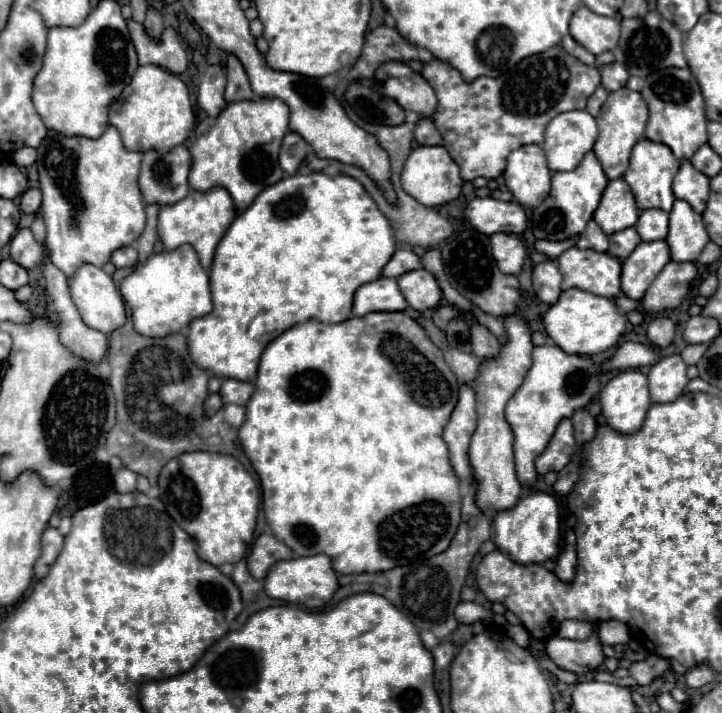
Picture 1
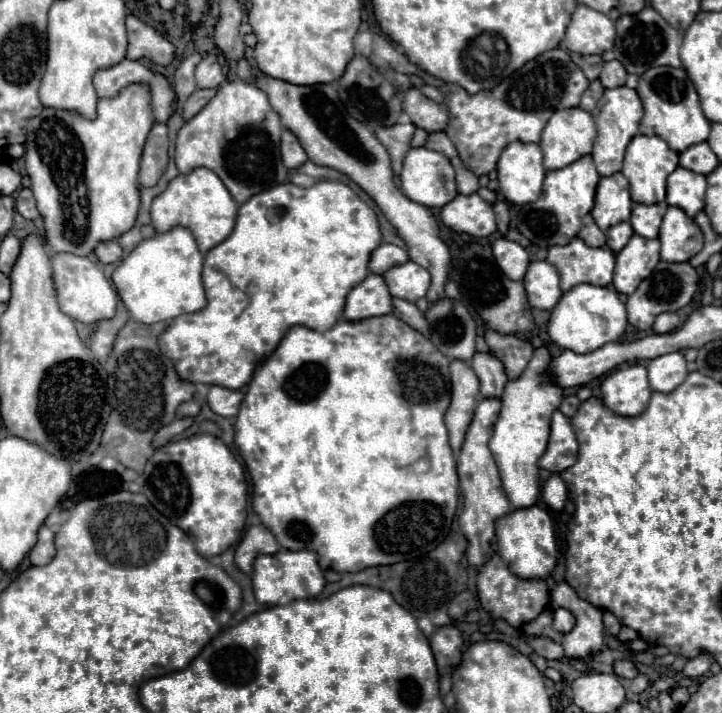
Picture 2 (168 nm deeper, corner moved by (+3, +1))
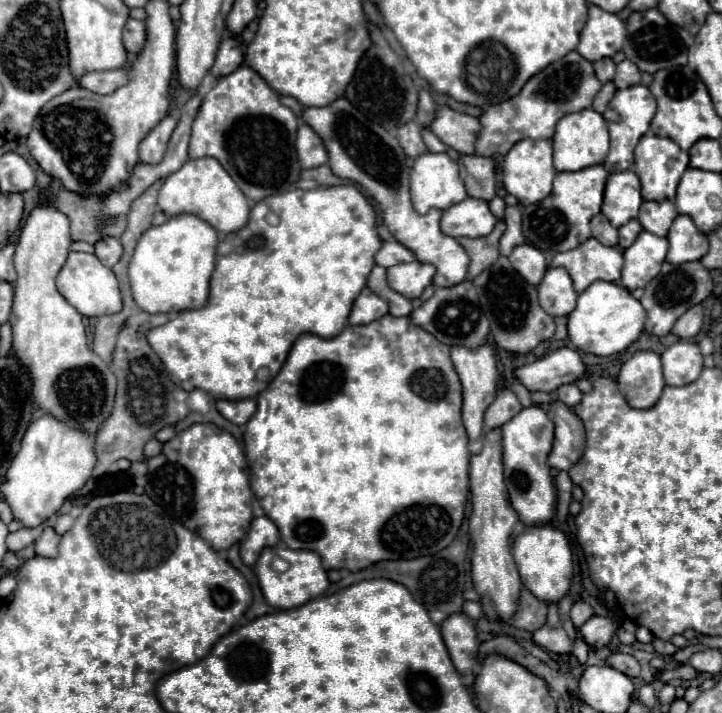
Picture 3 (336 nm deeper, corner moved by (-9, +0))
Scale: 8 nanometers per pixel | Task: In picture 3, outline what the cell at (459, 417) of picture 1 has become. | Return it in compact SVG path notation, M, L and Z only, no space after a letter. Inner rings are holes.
M456 344L450 348L452 352L452 362L454 368L460 376L462 388L464 388L464 408L462 408L462 420L466 426L466 432L470 440L478 440L484 434L484 412L486 408L494 402L496 392L498 392L498 382L500 382L500 372L496 366L496 354L492 344L482 344L478 348L468 348L462 344Z

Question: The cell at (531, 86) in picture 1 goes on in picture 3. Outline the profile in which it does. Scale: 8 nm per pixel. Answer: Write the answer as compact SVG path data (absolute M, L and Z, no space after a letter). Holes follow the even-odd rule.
M576 50L566 54L562 60L554 62L552 66L544 68L540 74L532 76L516 98L508 102L490 106L482 116L482 132L476 140L476 154L478 156L492 156L494 152L506 154L518 140L532 138L532 140L550 140L558 120L564 114L580 112L592 106L592 98L602 88L594 74L592 62L582 58Z

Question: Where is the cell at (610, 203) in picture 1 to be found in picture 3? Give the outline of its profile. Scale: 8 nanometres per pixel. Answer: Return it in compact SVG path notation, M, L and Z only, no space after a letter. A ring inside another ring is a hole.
M632 168L608 176L604 188L602 214L612 222L612 226L620 228L624 222L636 218L640 204L642 204L640 180L636 178L636 172Z

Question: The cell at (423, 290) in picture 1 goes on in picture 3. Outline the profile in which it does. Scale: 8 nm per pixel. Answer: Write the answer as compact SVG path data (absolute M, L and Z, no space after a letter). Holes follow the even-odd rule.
M408 262L408 264L396 264L386 270L388 286L402 294L404 298L418 298L428 284L432 284L432 278L436 274L436 268L432 264L422 262Z

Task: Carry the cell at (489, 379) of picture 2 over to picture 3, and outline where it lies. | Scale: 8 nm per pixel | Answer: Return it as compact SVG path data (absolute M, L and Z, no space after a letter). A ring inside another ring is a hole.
M504 388L500 390L500 394L496 396L496 400L492 402L492 406L486 410L486 418L484 418L484 430L490 432L494 428L500 428L502 424L506 424L508 420L512 420L518 412L522 410L518 398L514 396L512 390Z

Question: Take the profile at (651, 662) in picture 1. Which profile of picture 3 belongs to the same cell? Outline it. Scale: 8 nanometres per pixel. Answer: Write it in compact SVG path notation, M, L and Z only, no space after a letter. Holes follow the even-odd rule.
M612 652L612 654L606 658L606 664L612 666L612 668L616 668L616 670L620 670L620 672L624 672L624 674L630 676L630 678L640 676L640 664L638 664L638 660L636 660L634 656L630 656L630 654Z

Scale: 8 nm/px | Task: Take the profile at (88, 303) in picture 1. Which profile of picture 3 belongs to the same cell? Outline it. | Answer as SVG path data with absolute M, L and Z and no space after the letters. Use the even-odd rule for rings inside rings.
M70 252L66 264L56 276L58 292L82 314L82 316L102 316L116 314L122 310L122 296L118 288L118 280L110 268L106 268L94 254Z

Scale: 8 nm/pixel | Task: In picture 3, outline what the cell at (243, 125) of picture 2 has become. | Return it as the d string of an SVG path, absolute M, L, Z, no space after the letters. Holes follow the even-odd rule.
M242 64L232 74L220 76L216 86L202 98L192 124L188 156L216 158L238 188L258 202L270 194L290 190L298 182L302 168L294 150L296 130L298 118L292 110L280 102L260 74Z

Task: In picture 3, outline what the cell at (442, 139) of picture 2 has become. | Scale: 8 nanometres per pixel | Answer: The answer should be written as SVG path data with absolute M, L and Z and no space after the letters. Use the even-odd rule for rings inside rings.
M460 156L460 178L466 186L468 196L480 198L490 202L496 196L496 178L494 178L494 166L496 162L492 158L484 156Z

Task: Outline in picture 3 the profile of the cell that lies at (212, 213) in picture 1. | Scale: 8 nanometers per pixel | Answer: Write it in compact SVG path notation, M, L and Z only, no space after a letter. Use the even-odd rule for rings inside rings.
M216 158L186 160L180 170L164 180L158 192L158 208L166 216L180 214L180 210L192 210L192 214L200 214L200 218L212 222L212 226L216 226L216 230L222 234L228 234L228 230L240 230L240 226L248 222L250 214L248 198Z

